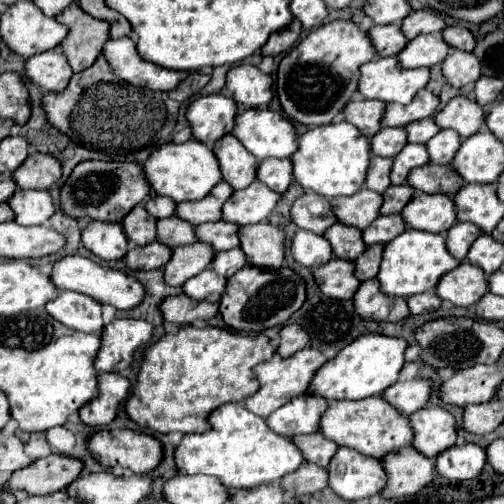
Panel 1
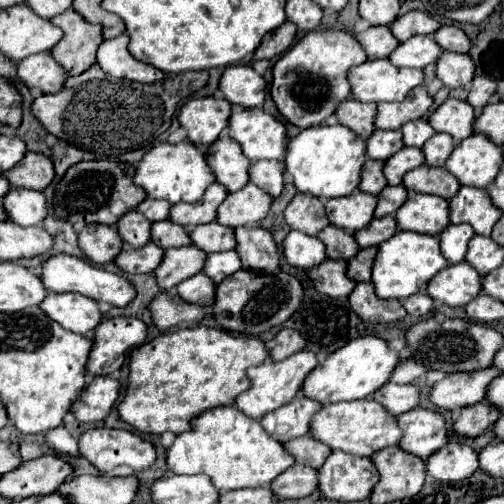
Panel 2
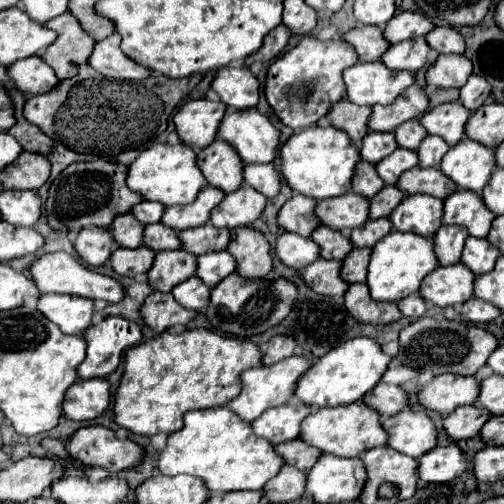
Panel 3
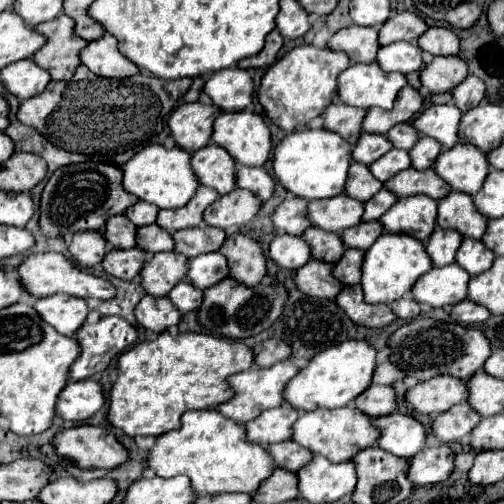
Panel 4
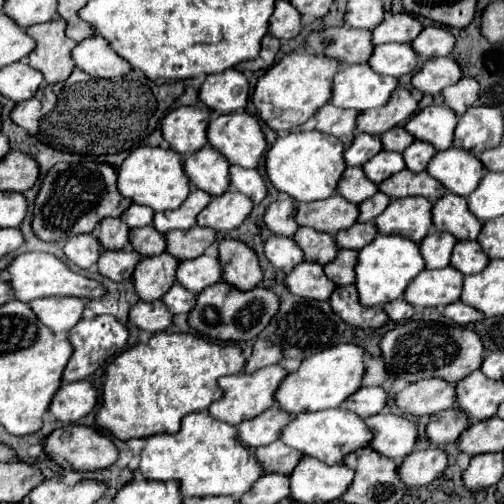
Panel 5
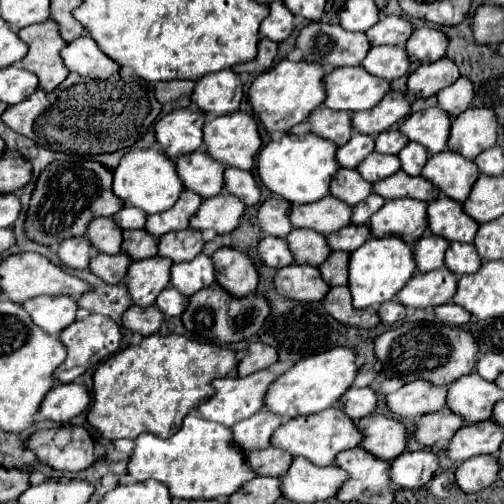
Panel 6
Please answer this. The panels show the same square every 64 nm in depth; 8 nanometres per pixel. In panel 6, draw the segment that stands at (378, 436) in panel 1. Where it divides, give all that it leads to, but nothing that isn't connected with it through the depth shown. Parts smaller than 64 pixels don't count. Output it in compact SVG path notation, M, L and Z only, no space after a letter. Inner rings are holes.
M328 408L324 412L318 412L316 416L294 416L290 420L286 420L272 436L272 446L276 444L276 448L282 448L286 452L290 452L292 456L304 456L308 460L312 460L314 464L320 466L328 466L334 464L336 454L348 450L348 448L356 448L360 442L364 440L364 434L356 428L354 420L346 416L346 412L342 408Z

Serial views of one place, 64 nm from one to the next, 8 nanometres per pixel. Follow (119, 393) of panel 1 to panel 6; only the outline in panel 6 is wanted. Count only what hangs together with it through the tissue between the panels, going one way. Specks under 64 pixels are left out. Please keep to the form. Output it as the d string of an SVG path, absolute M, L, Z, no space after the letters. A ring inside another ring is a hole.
M58 384L40 406L40 416L54 422L68 422L90 408L90 392L84 384Z

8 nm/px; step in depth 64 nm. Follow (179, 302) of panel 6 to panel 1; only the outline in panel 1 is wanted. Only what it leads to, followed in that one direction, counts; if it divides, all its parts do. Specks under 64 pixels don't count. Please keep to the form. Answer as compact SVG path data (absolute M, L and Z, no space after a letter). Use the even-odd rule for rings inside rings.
M206 268L204 272L200 272L198 276L190 278L182 288L184 294L188 294L194 300L210 300L210 302L218 302L220 296L224 294L224 284L228 280L216 272L212 272L212 268Z

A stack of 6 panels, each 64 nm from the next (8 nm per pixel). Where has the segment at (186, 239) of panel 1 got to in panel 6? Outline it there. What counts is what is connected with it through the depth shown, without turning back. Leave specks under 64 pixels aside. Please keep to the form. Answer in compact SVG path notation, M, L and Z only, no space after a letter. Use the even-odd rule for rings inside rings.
M124 230L124 242L122 242L122 250L130 256L144 256L144 258L152 258L156 256L156 244L158 238L154 238L150 232L142 230Z

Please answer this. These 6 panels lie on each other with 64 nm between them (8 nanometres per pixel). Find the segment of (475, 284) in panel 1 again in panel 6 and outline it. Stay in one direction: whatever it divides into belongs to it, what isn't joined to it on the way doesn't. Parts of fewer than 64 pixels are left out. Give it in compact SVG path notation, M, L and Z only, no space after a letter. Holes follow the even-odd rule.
M438 268L432 272L418 272L408 280L406 288L398 292L398 300L406 308L436 308L454 298L458 288L458 278L448 268Z

